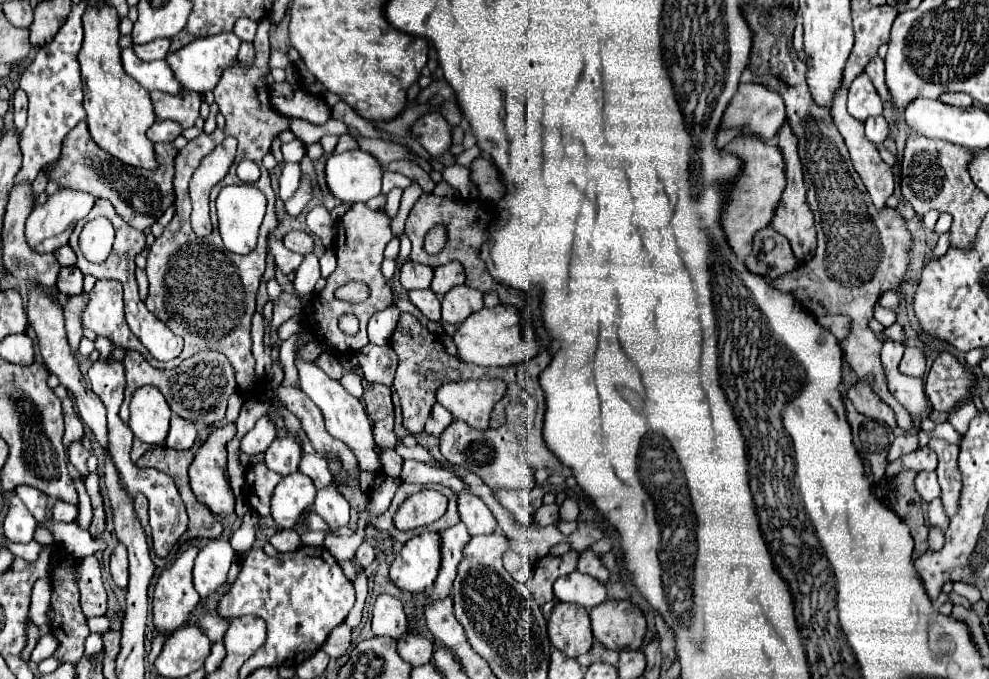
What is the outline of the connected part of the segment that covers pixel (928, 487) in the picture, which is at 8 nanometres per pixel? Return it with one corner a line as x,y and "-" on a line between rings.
920,471
916,475
916,491
924,501
932,501
936,497
940,497
940,485
936,481
936,473
934,471

